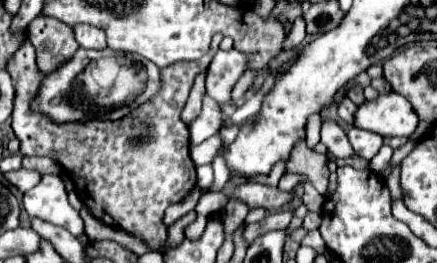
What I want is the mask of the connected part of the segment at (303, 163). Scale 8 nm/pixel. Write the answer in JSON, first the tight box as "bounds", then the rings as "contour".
{"bounds":[285,142,329,192],"contour":[[[299,142],[293,148],[293,154],[291,154],[289,162],[287,162],[285,172],[305,174],[311,180],[311,184],[317,188],[317,192],[325,192],[327,190],[327,182],[329,182],[327,156],[309,150],[305,142]]]}

